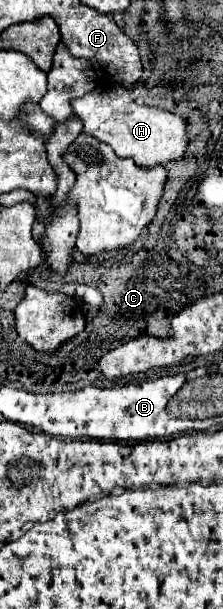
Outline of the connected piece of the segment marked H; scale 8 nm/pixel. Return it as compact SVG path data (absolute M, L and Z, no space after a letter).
M110 84L110 90L94 88L82 98L72 100L70 106L78 120L82 120L86 134L108 144L116 152L116 156L132 158L138 166L152 168L184 156L188 140L186 122L172 112L136 104L124 86Z

